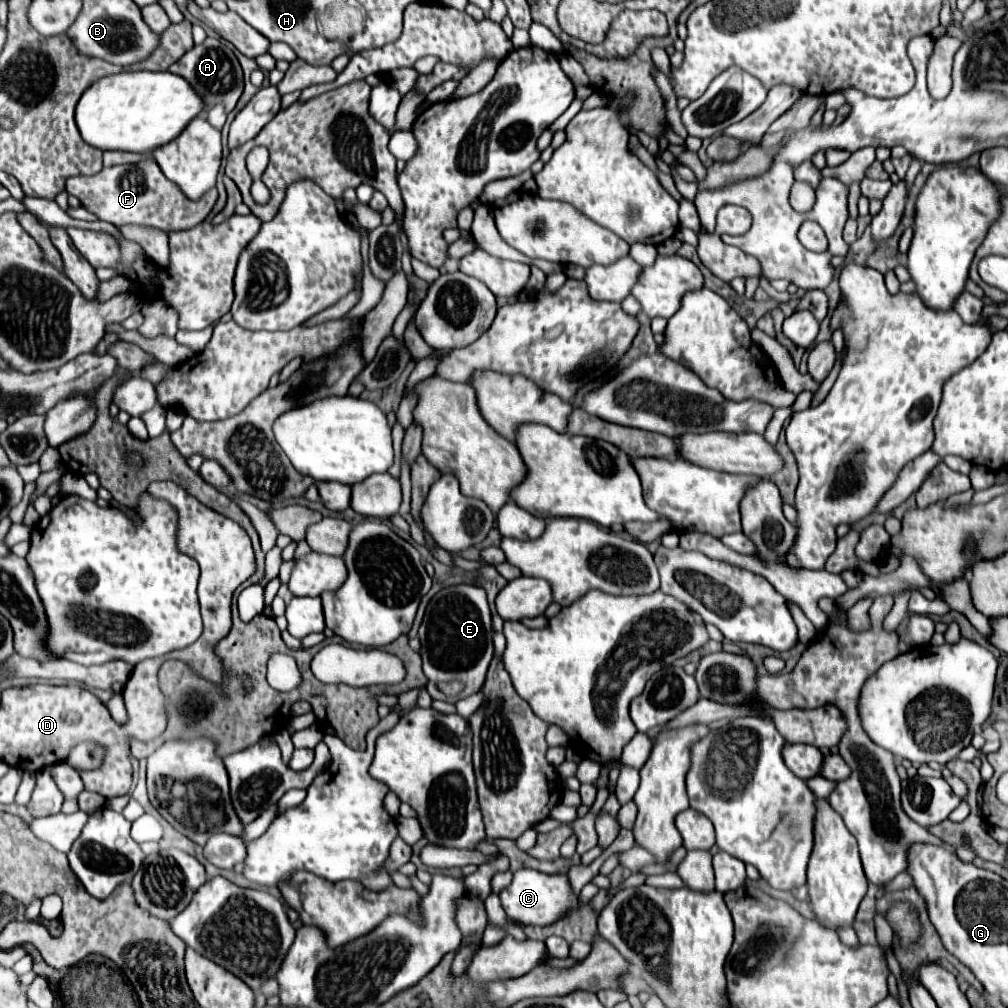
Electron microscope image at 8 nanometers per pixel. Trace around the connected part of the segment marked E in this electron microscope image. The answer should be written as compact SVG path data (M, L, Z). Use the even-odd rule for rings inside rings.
M455 584L439 590L427 606L427 612L419 628L419 640L421 640L423 672L429 678L429 684L425 688L433 700L455 704L457 700L467 698L477 690L481 690L489 662L493 658L491 610L487 604L485 590L473 584ZM451 680L465 682L465 690L455 698L447 698L437 688L437 682L451 682Z

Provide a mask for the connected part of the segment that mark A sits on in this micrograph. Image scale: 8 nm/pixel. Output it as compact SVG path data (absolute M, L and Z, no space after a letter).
M207 38L203 44L193 46L187 54L183 54L181 60L169 66L169 72L183 76L193 86L193 90L203 98L205 108L223 104L225 112L231 112L243 92L243 72L239 60L235 58L233 50L227 48L227 44L217 38Z

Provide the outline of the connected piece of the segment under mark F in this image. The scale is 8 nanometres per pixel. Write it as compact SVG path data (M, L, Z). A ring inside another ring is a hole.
M153 158L137 162L103 168L95 176L73 176L67 180L67 192L77 196L85 210L99 216L99 220L121 224L147 224L169 230L187 230L201 224L211 212L217 200L217 188L207 190L199 200L189 200L175 182L167 180Z

